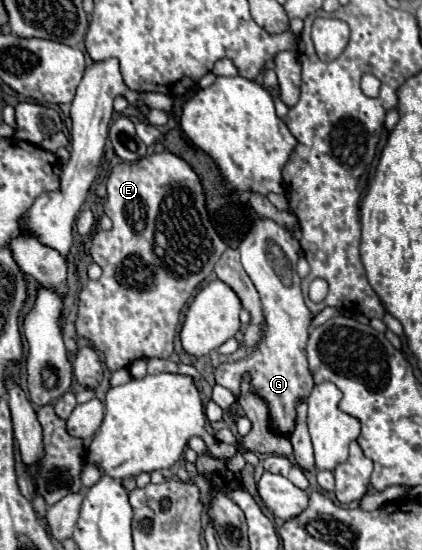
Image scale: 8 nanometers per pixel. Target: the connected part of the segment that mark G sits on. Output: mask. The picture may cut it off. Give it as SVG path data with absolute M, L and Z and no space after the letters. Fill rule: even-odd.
M254 218L250 230L238 246L242 266L254 282L264 314L266 330L258 348L234 364L220 364L216 368L216 382L228 388L234 396L240 396L240 378L244 372L252 376L252 390L268 404L274 434L290 434L296 424L296 400L308 396L314 388L308 362L306 362L306 340L312 314L304 304L300 290L300 276L296 274L296 260L300 242L294 234L270 218ZM278 244L278 246L272 246Z

